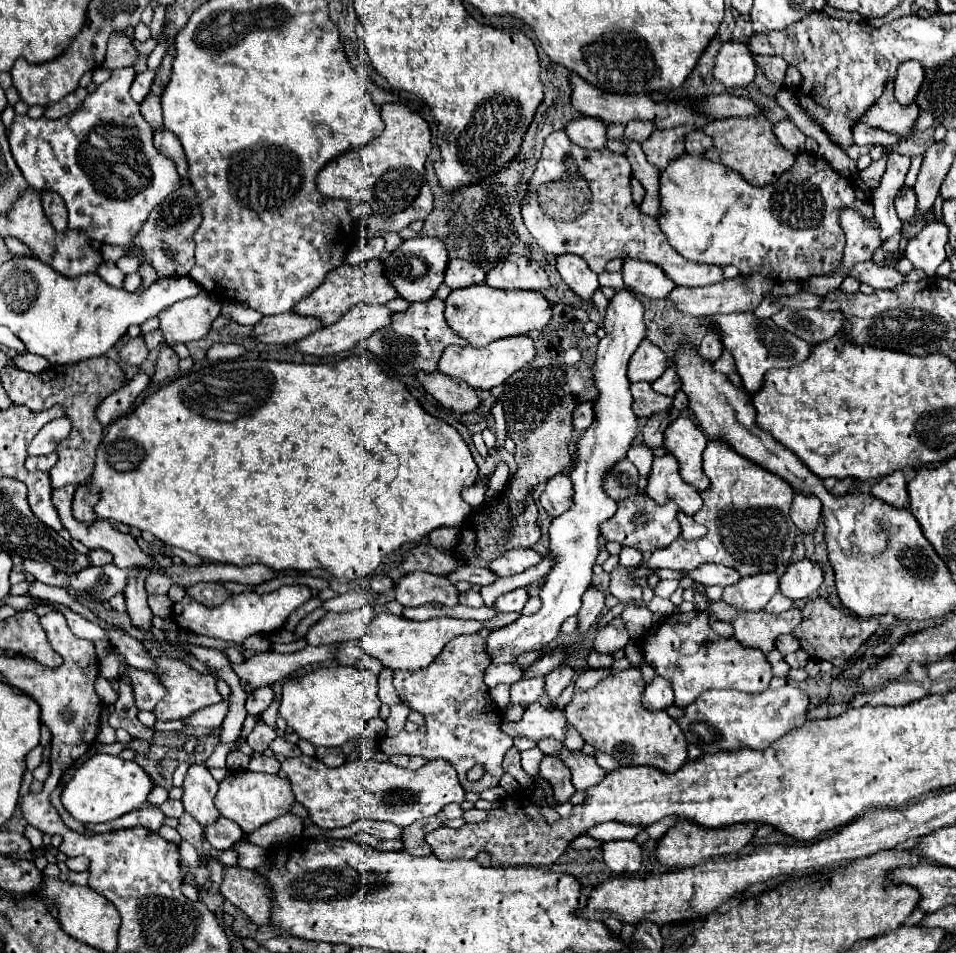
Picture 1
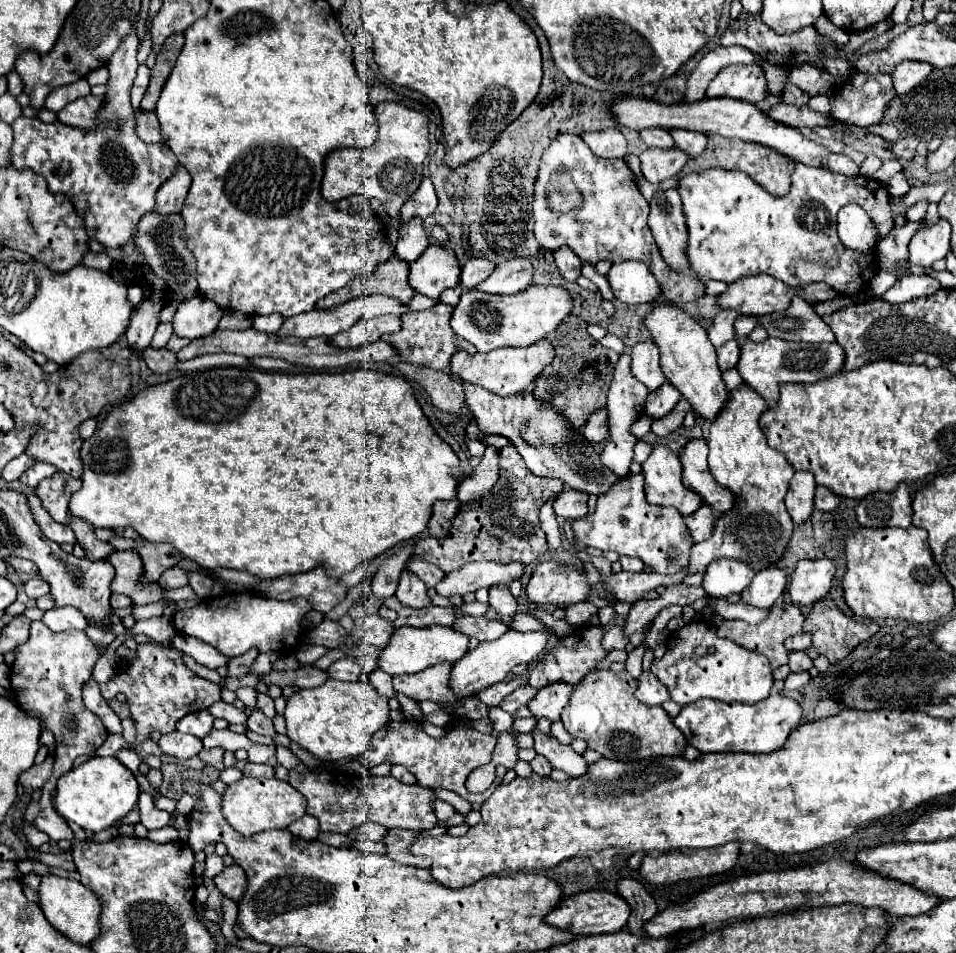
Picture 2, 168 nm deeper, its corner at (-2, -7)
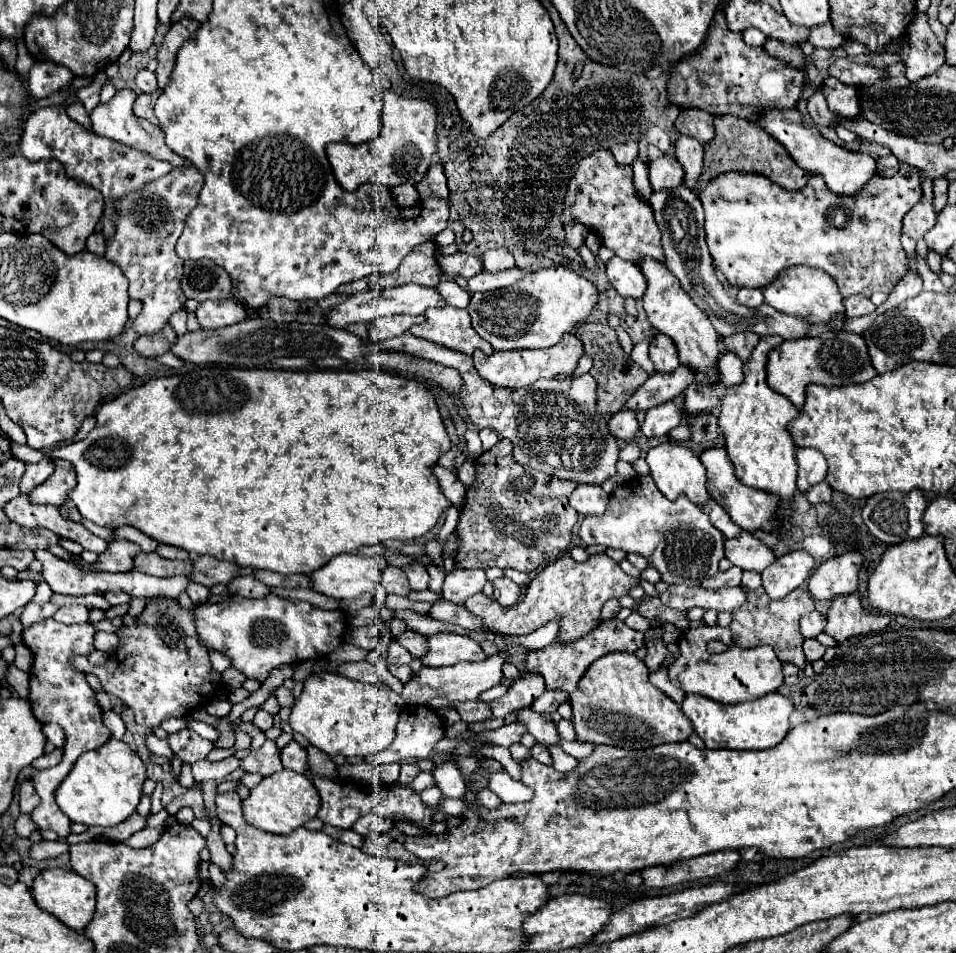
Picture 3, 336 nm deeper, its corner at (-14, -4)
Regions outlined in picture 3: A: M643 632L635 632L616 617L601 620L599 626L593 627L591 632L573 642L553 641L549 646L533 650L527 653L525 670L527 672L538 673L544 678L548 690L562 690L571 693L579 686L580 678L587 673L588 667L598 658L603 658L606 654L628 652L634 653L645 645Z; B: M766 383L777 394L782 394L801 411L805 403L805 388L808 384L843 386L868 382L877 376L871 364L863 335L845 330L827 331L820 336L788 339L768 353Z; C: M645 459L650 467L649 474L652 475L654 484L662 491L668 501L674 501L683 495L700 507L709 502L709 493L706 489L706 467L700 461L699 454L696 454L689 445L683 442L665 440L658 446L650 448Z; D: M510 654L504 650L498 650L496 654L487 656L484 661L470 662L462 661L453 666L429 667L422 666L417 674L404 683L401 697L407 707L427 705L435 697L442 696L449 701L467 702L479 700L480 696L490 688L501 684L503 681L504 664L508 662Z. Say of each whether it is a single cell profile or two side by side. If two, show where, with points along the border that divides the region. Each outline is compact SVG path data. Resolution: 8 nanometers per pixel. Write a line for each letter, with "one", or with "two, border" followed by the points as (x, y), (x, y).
A: one
B: one
C: one
D: one

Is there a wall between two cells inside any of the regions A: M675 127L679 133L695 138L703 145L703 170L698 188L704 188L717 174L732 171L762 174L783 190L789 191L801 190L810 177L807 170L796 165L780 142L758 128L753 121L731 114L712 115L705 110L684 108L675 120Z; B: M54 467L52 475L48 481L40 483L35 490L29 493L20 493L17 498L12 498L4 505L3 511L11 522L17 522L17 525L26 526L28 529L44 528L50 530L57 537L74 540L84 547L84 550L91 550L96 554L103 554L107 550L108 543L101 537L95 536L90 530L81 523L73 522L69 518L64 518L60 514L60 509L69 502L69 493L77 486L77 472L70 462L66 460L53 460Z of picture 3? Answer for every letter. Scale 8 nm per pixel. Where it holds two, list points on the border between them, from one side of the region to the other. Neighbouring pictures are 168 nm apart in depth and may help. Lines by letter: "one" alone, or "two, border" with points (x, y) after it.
A: two, border (715, 115), (712, 122), (714, 137), (703, 145)
B: two, border (29, 493), (29, 499), (36, 504), (54, 505), (58, 509)

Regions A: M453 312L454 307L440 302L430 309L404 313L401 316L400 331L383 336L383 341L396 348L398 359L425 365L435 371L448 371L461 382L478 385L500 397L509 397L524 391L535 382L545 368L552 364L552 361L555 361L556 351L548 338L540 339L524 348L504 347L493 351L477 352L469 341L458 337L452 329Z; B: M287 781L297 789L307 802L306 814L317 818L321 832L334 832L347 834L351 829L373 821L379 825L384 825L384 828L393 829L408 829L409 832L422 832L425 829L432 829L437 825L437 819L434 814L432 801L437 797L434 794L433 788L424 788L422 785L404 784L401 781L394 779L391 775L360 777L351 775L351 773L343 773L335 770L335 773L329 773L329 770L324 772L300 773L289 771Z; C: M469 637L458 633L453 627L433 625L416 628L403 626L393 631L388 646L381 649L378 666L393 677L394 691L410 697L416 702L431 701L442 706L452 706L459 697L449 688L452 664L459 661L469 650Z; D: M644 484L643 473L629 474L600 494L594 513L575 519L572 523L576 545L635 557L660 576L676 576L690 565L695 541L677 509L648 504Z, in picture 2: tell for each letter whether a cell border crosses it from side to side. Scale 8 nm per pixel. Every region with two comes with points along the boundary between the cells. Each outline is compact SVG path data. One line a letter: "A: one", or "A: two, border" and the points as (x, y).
A: two, border (476, 352), (471, 353), (463, 349), (458, 350), (450, 358), (448, 370)
B: one
C: two, border (451, 664), (443, 661), (418, 672), (402, 673), (393, 678)
D: one

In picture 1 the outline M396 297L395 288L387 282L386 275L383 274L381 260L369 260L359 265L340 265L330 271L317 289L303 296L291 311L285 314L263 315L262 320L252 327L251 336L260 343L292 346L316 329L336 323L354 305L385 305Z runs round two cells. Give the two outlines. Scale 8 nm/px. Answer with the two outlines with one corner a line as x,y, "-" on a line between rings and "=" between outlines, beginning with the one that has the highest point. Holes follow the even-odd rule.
369,260
359,265
340,265
335,270
331,270
322,284
307,296
303,296
291,311
300,316
314,317
323,327
336,323
354,305
359,303
385,305
396,297
395,288
387,282
386,275
383,274
381,260
=
289,311
285,314
263,315
262,320
252,327
251,336
260,343
292,346
320,328
318,319

